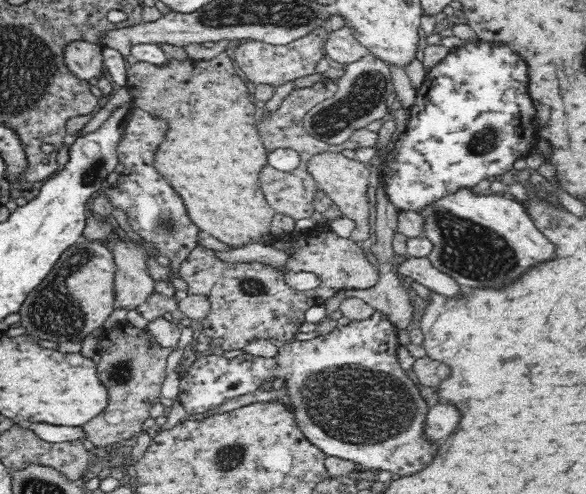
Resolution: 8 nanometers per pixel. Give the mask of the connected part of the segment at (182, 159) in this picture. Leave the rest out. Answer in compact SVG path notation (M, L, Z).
M222 52L213 59L205 60L191 60L191 61L177 61L171 58L171 67L166 65L153 65L152 63L133 62L127 69L127 85L126 89L131 95L131 102L134 107L149 110L150 113L162 115L163 118L170 120L170 129L167 131L165 141L159 145L159 149L156 152L154 166L158 172L164 177L164 179L172 186L176 191L178 197L183 199L183 203L186 207L187 215L189 219L197 226L199 231L205 231L207 235L219 239L221 243L229 245L229 247L241 247L245 243L251 243L251 241L259 241L261 237L265 237L269 231L271 231L271 219L275 215L276 211L269 205L265 192L261 183L259 183L259 173L261 169L267 165L267 149L259 137L260 133L258 128L255 129L255 113L257 113L257 107L249 100L249 91L247 90L248 84L243 82L241 78L235 72L231 58L228 54Z

